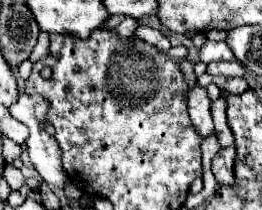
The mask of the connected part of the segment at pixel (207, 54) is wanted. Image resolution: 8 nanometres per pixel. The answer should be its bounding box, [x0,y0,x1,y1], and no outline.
[199,42,237,64]

